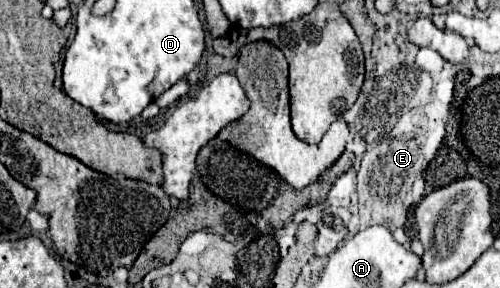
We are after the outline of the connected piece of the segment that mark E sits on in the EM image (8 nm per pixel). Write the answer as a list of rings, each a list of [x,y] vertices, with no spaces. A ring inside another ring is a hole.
[[[417,47],[413,63],[415,65],[397,65],[397,69],[389,69],[389,73],[373,73],[373,61],[369,61],[369,77],[365,77],[361,93],[355,105],[343,113],[345,121],[357,121],[357,131],[367,141],[367,151],[362,139],[355,139],[345,148],[361,160],[362,147],[365,152],[357,173],[361,229],[385,225],[395,231],[405,225],[407,211],[425,197],[425,169],[445,135],[455,75],[461,65],[449,63],[427,47]]]

